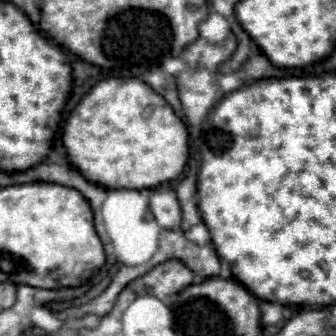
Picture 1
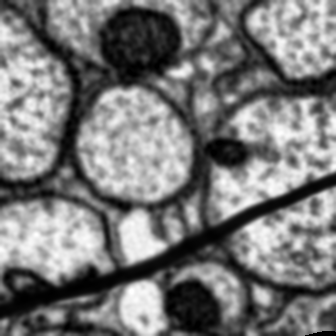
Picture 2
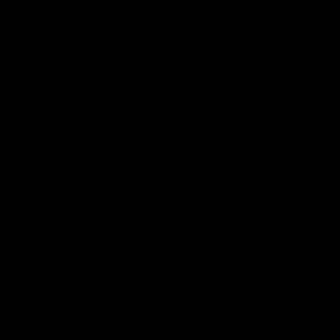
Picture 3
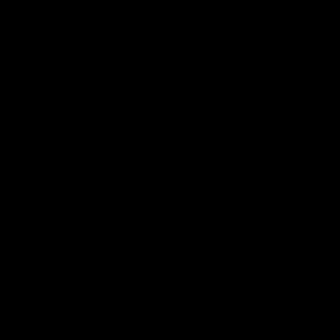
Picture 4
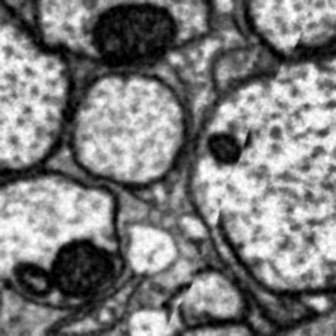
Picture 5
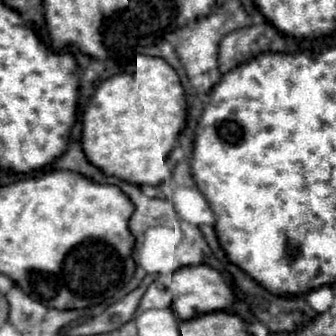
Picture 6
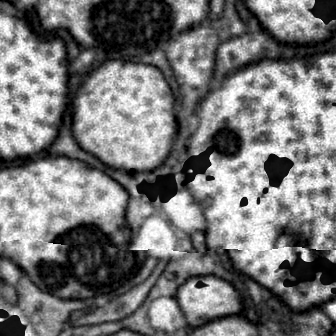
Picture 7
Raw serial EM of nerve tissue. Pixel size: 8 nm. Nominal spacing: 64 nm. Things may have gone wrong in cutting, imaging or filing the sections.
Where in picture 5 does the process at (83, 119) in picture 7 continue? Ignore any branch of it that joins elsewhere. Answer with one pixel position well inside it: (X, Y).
(129, 128)

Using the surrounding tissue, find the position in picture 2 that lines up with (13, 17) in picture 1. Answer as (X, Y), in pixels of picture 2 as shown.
(16, 24)

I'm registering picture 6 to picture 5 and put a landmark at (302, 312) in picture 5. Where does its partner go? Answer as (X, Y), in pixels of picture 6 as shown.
(294, 310)

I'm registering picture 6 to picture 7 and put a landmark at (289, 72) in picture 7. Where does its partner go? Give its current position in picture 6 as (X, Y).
(295, 62)

